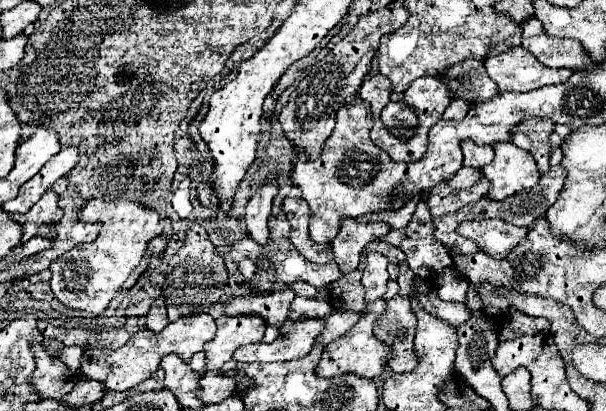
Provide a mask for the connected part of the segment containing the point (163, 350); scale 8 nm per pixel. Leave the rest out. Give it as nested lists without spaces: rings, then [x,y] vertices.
[[[208,314],[178,318],[176,322],[168,324],[162,332],[150,332],[150,330],[136,332],[118,350],[98,350],[98,348],[84,350],[80,374],[104,384],[106,390],[120,390],[122,392],[122,390],[128,390],[128,388],[144,382],[146,378],[150,378],[158,370],[158,364],[160,364],[162,356],[166,356],[166,354],[174,352],[184,362],[188,362],[192,358],[192,354],[200,352],[202,344],[206,344],[208,340],[214,338],[214,332],[216,332],[216,324],[214,324],[212,316],[208,316]]]

